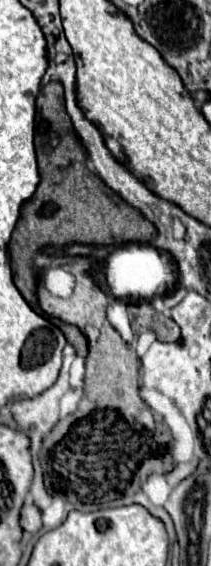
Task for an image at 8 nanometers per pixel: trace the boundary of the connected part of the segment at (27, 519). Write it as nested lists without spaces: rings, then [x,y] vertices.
[[[26,502],[22,506],[22,514],[20,514],[20,524],[24,530],[28,532],[38,532],[42,528],[42,518],[40,518],[40,510],[34,502]]]

